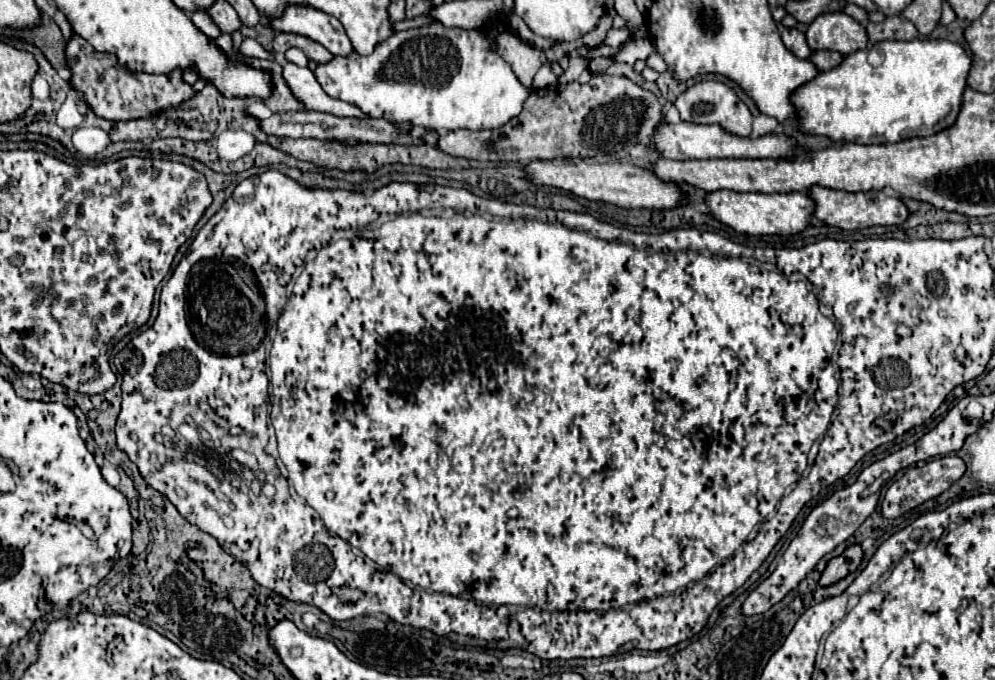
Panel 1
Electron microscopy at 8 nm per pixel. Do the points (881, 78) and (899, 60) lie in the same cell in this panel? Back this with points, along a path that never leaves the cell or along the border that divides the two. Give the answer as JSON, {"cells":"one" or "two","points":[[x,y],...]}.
{"cells":"one","points":[[895,71]]}

